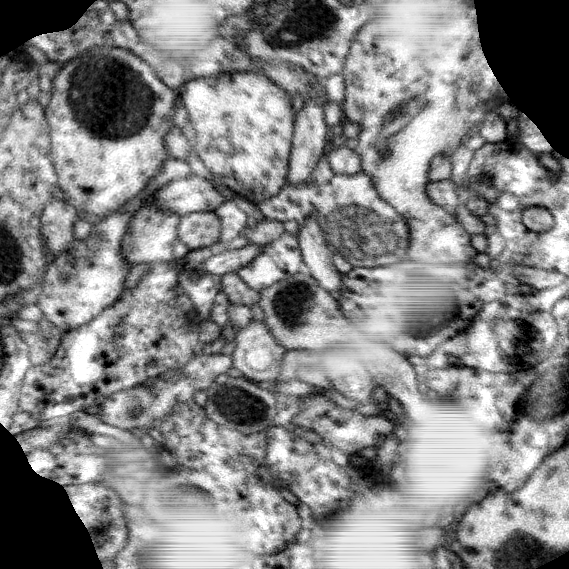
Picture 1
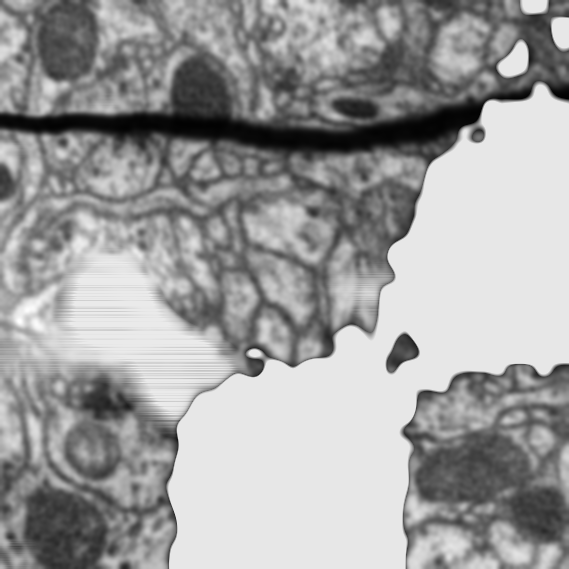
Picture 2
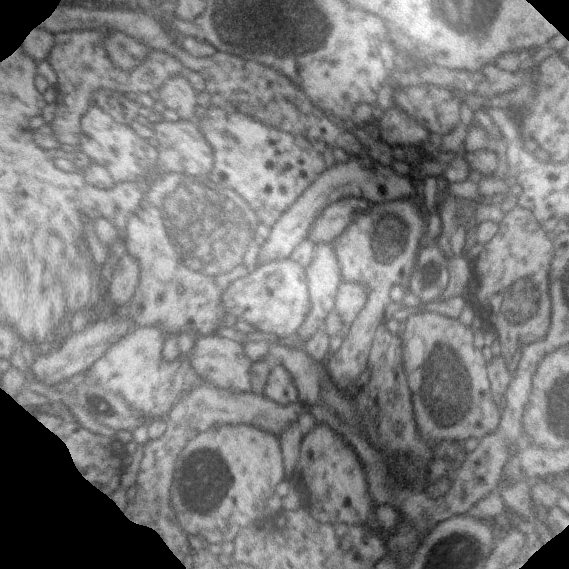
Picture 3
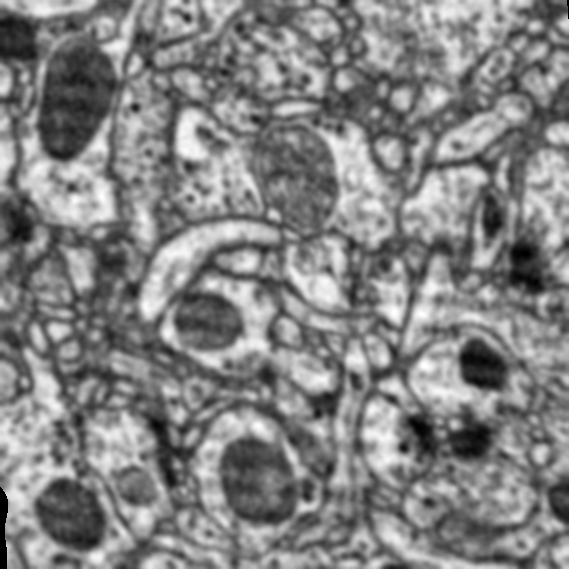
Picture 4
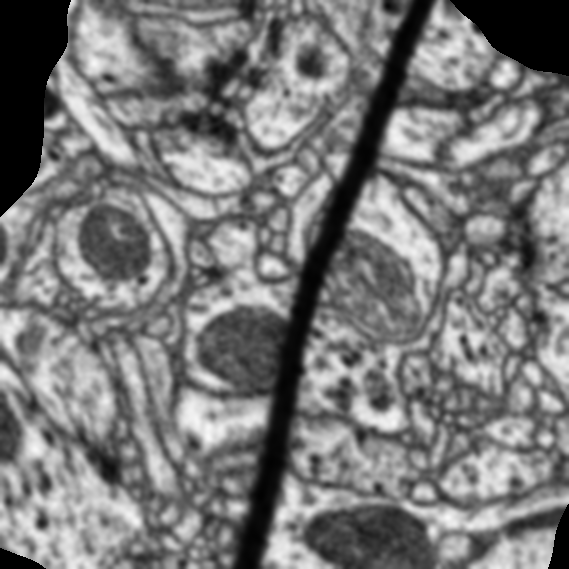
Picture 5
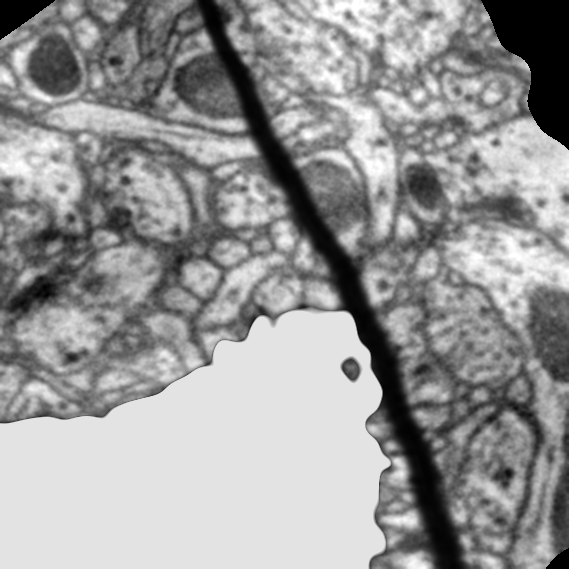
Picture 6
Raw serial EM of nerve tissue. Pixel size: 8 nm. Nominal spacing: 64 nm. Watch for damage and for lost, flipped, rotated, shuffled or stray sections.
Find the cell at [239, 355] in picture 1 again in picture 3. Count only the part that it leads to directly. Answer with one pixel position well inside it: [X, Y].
[348, 298]

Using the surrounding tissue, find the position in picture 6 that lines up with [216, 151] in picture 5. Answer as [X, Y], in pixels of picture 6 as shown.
[136, 211]

